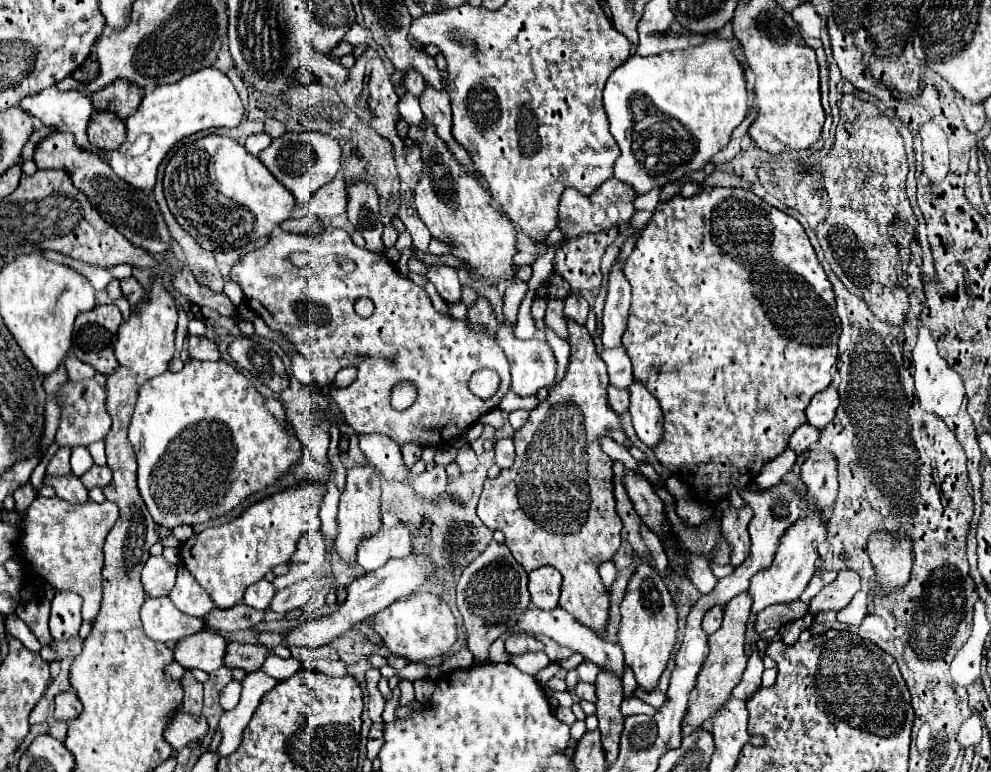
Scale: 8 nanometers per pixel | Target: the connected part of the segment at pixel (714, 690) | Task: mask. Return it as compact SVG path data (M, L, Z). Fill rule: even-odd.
M740 594L736 598L732 598L726 606L724 606L724 622L720 626L718 632L714 632L708 638L710 644L710 654L704 660L700 674L696 678L696 694L698 698L688 706L688 712L684 716L684 724L690 726L702 726L708 718L714 718L716 712L724 706L724 702L732 696L734 686L740 682L742 672L746 668L746 654L744 654L744 642L746 642L746 620L750 614L750 606L752 602L748 600L748 594Z

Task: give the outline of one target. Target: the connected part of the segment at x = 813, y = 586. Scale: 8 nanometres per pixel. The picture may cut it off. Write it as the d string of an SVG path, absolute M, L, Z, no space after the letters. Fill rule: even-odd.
M816 574L816 576L810 580L810 584L808 584L806 592L800 596L800 600L802 600L802 602L810 602L810 600L812 600L812 598L814 598L814 596L824 588L824 586L826 586L826 584L824 584L822 576L818 576L818 574Z

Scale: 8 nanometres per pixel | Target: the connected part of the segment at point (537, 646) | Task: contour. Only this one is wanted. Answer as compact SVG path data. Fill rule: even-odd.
M512 634L506 640L506 652L512 656L526 654L526 652L538 652L538 650L544 650L544 644L530 634Z

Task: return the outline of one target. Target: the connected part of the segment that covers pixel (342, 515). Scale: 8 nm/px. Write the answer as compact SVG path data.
M352 468L348 470L346 490L340 496L338 506L338 534L334 538L334 548L346 566L356 566L356 552L364 538L372 536L380 528L380 476L370 468Z

